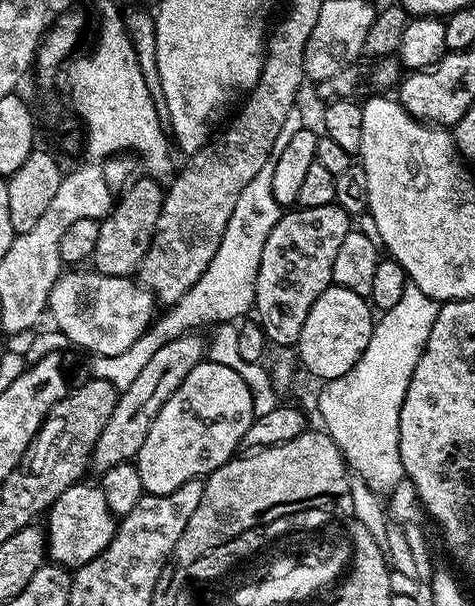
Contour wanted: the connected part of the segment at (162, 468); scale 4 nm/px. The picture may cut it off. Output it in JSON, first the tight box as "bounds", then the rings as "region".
{"bounds":[136,363,253,493],"region":[[[197,363],[192,373],[180,381],[180,389],[164,401],[164,409],[156,413],[156,421],[152,421],[152,429],[148,429],[144,445],[140,445],[136,466],[143,492],[172,493],[172,489],[180,489],[188,481],[220,469],[220,465],[235,458],[253,420],[252,393],[244,378],[228,364]]]}

